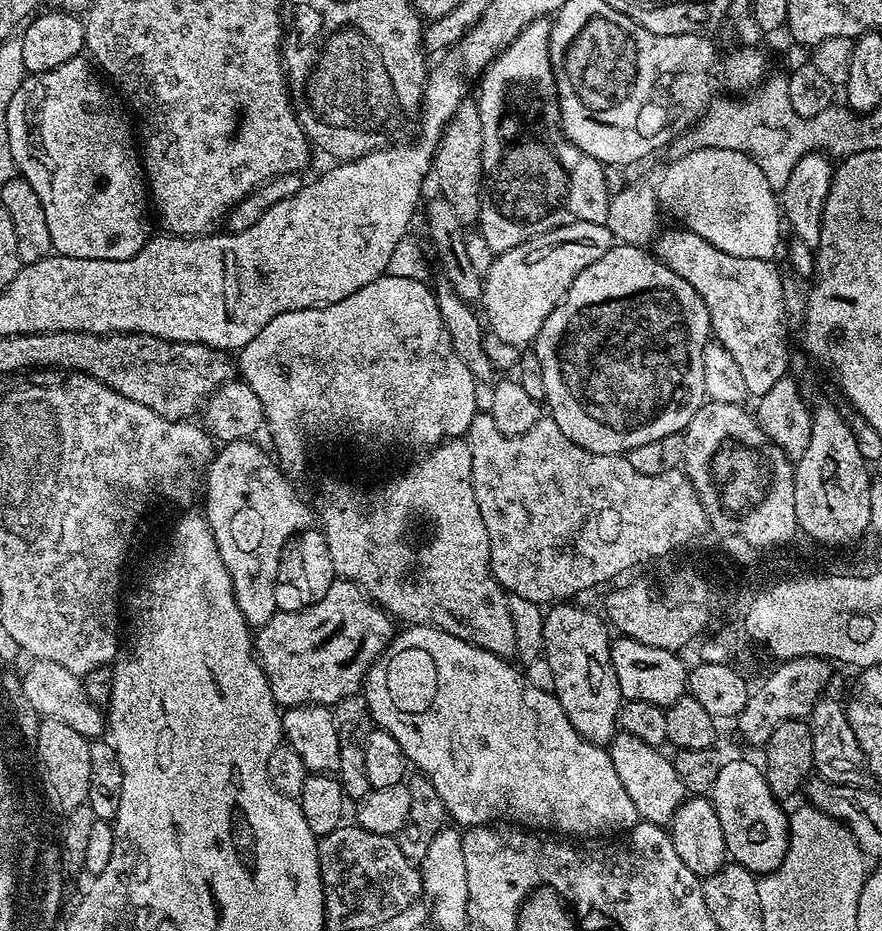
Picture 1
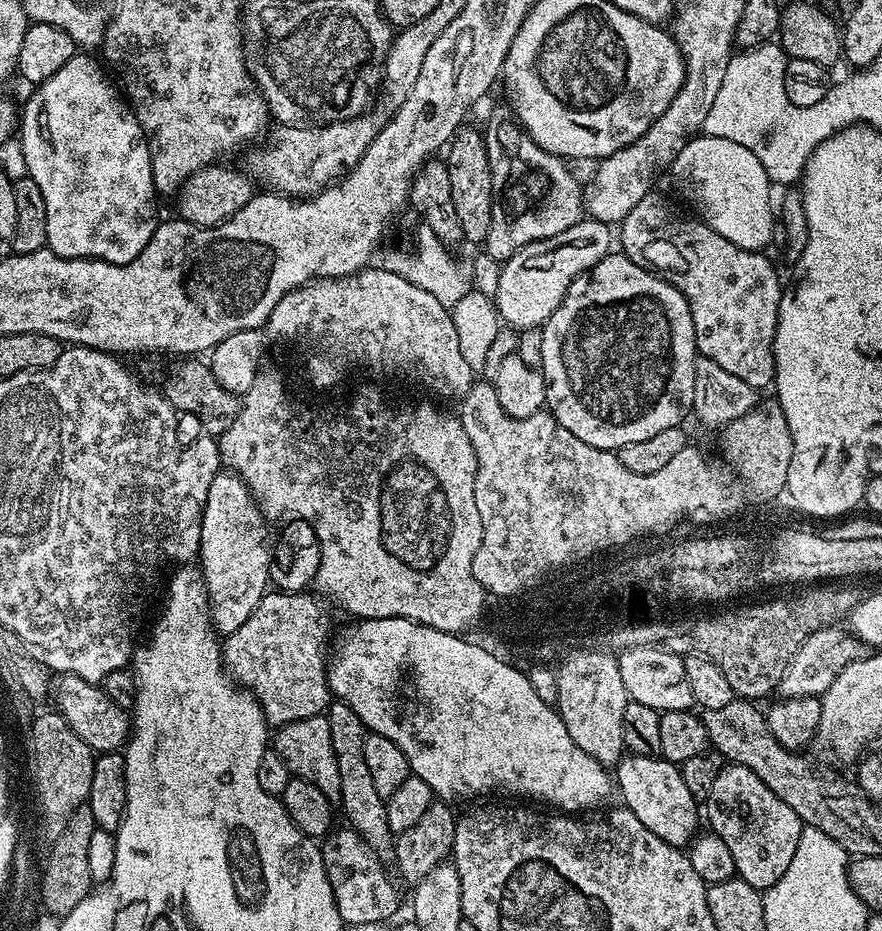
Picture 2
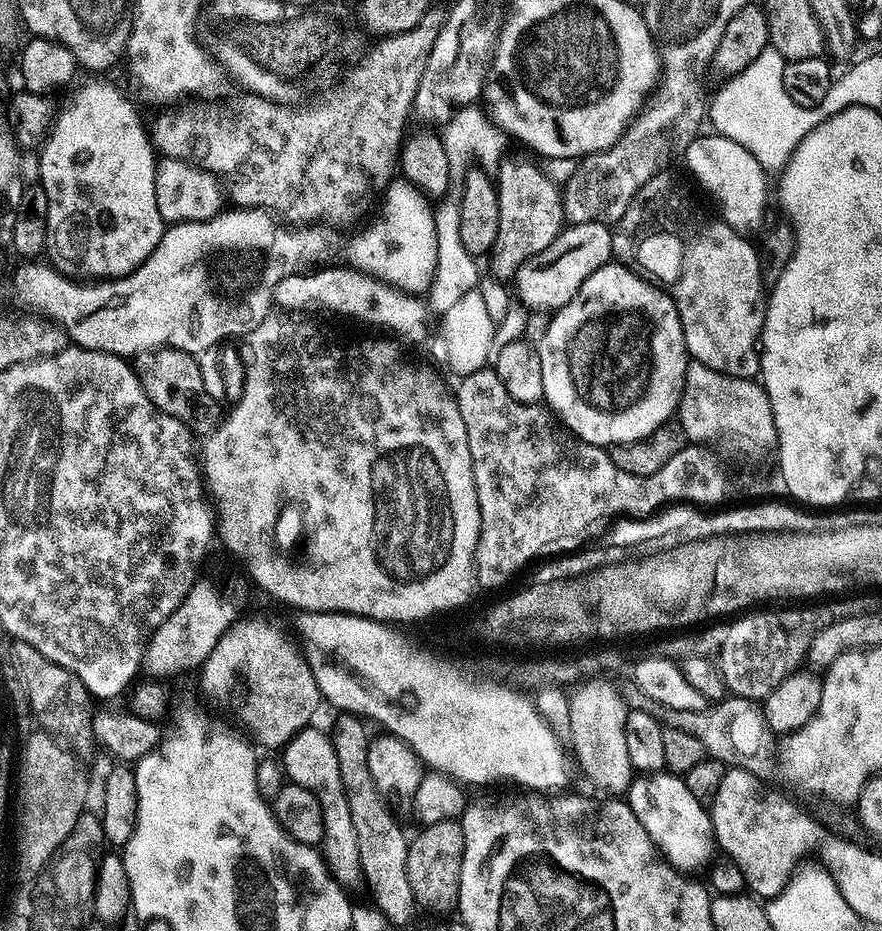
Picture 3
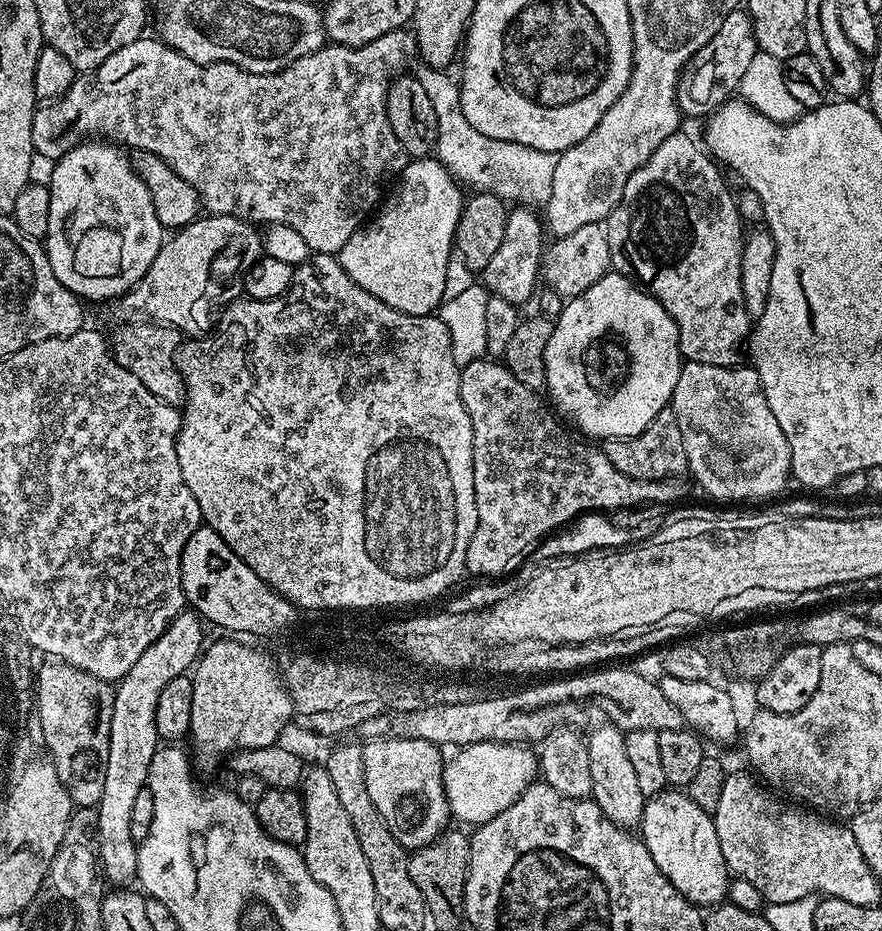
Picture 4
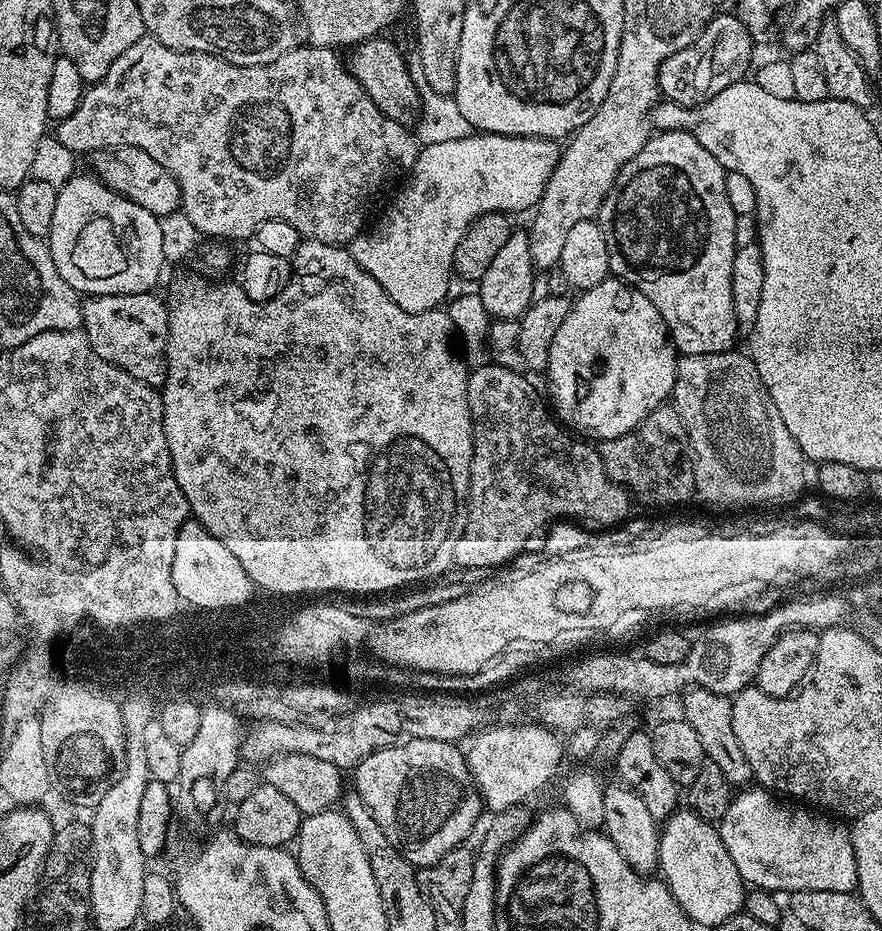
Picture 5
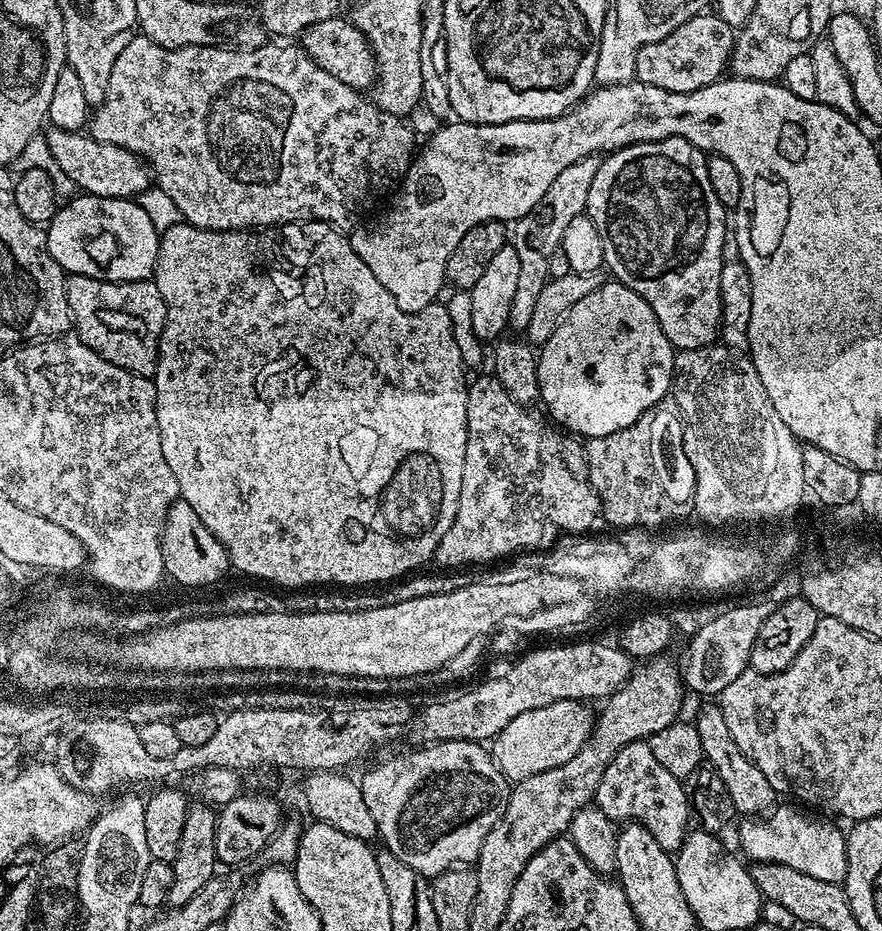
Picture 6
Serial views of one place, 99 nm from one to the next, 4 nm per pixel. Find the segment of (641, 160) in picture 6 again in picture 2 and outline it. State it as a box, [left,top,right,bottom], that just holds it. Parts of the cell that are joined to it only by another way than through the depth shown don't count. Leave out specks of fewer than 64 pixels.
[618,190,782,390]

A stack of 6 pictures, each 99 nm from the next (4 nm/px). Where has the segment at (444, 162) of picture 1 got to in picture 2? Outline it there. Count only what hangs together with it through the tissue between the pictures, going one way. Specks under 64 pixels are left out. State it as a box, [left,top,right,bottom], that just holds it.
[446,126,492,245]

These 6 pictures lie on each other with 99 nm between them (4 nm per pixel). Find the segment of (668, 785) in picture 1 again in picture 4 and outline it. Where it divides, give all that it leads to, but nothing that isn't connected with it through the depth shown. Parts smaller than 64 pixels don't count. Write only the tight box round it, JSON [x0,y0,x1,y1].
[639,790,730,910]

